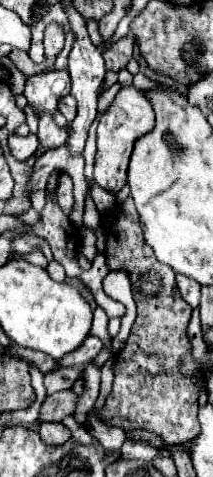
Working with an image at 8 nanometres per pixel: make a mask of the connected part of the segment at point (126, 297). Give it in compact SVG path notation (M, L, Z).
M113 270L104 278L104 291L107 295L110 295L112 299L120 301L124 307L126 307L126 315L122 317L122 327L118 331L116 337L112 337L112 353L118 353L128 335L130 335L130 329L134 325L134 319L136 319L136 303L134 303L134 295L132 287L130 287L130 278L124 270Z

